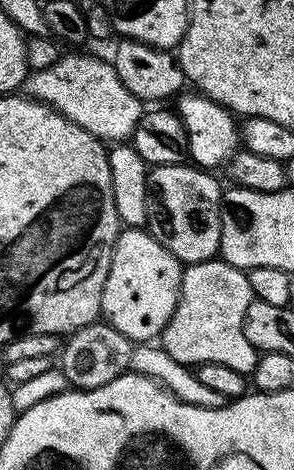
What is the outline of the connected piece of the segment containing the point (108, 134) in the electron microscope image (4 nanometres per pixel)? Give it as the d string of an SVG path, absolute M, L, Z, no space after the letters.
M61 54L54 65L30 71L26 75L23 92L30 100L51 106L75 122L75 126L83 126L83 130L102 142L128 141L143 115L143 101L135 98L135 94L119 82L119 74L115 74L108 59L100 60L97 56Z

